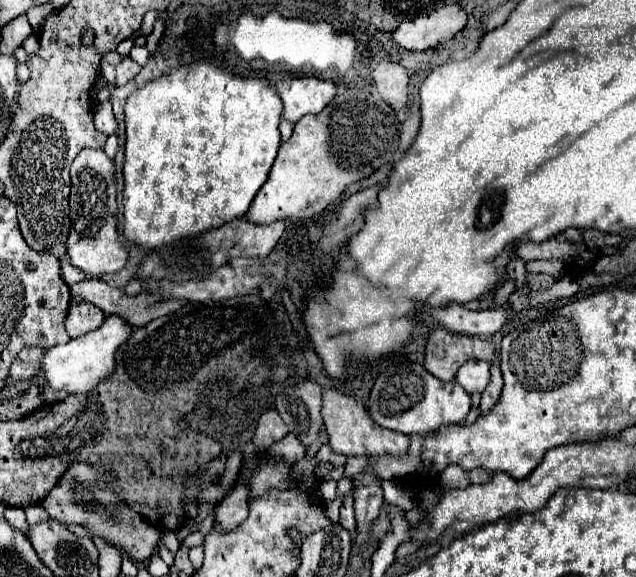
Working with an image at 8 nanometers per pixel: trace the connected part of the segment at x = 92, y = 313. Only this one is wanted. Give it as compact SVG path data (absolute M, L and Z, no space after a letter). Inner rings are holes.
M79 302L79 304L71 304L67 318L65 318L65 328L69 332L71 338L77 338L81 334L87 334L95 328L99 328L105 320L105 314L89 304L89 302Z

